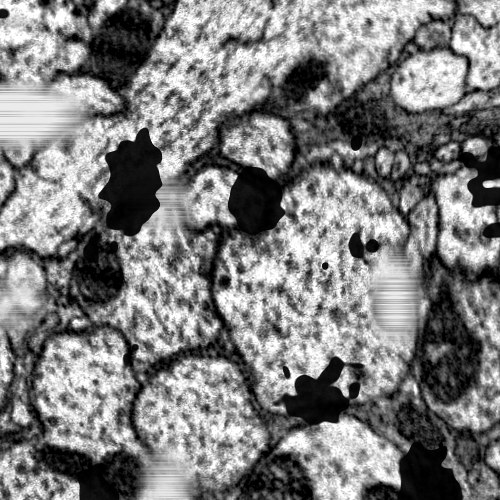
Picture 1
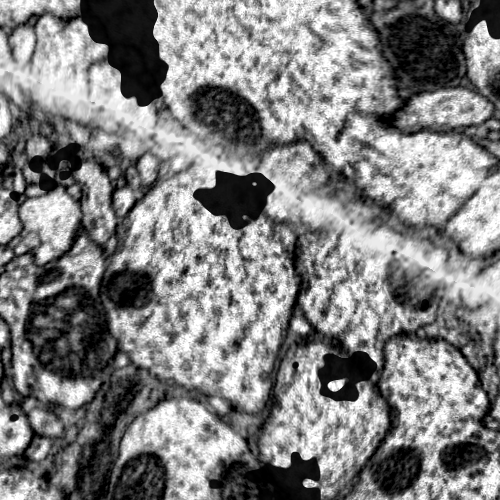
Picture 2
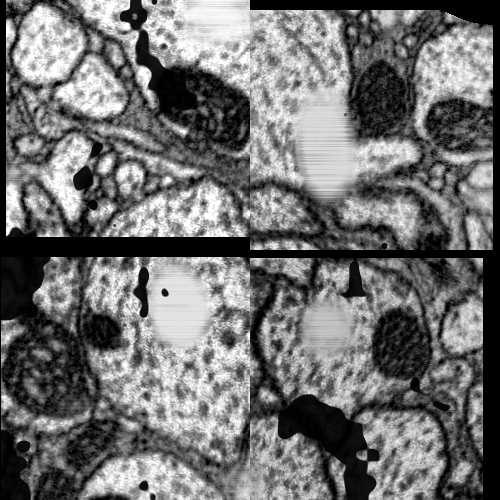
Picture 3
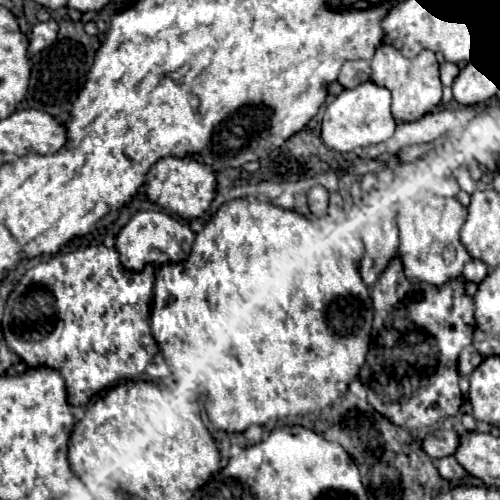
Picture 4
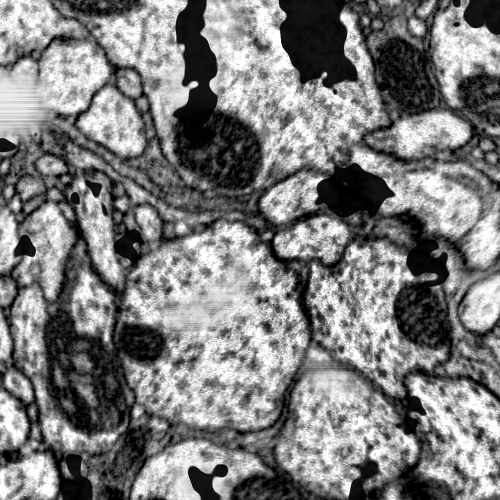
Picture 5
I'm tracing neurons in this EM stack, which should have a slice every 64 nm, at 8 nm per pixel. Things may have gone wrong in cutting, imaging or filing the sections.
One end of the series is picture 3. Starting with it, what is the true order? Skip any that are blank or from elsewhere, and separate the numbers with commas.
3, 5, 2, 4, 1

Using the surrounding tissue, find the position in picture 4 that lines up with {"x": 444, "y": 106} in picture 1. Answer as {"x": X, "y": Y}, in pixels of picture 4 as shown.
{"x": 375, "y": 143}

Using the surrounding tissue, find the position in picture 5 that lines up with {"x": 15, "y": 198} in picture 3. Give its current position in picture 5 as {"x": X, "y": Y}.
{"x": 46, "y": 221}

